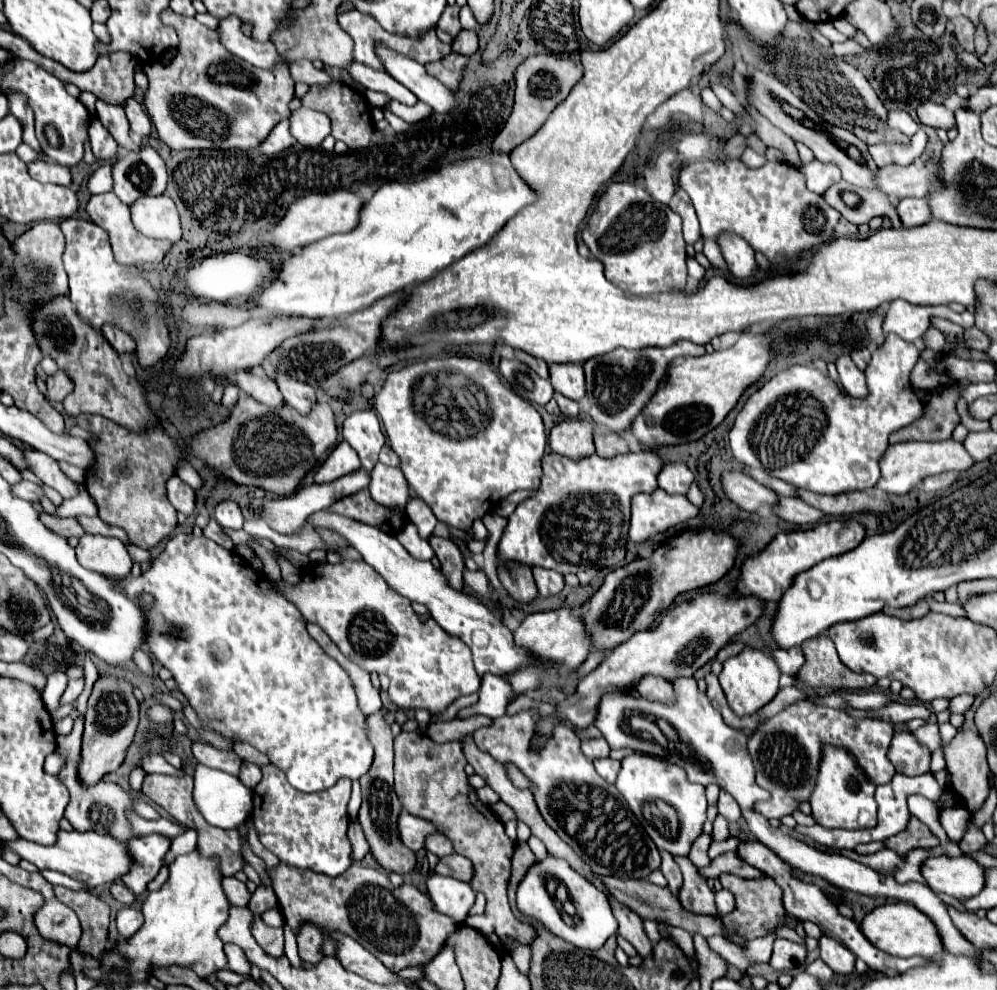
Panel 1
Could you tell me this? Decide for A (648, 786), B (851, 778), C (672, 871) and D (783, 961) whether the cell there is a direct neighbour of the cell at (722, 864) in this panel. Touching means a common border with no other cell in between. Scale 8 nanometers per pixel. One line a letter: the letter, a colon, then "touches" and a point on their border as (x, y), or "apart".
A: apart
B: apart
C: apart
D: apart

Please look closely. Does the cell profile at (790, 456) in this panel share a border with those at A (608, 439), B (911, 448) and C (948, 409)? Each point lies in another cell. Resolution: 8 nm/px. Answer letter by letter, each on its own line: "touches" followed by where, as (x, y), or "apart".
A: apart
B: touches (879, 466)
C: touches (907, 424)

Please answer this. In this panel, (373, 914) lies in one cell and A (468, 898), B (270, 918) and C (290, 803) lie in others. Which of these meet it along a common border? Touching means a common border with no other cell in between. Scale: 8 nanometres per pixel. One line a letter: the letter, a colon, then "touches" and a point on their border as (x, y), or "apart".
A: touches (437, 910)
B: touches (281, 913)
C: touches (315, 871)

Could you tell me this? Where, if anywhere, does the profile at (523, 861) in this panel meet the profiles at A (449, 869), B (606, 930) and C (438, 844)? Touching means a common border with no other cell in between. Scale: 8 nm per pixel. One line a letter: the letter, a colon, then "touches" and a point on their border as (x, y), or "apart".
A: apart
B: touches (518, 887)
C: apart

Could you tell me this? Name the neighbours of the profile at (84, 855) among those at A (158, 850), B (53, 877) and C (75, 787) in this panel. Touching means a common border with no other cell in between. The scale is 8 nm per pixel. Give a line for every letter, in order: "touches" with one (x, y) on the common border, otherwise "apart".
A: touches (132, 858)
B: touches (68, 876)
C: touches (101, 833)

